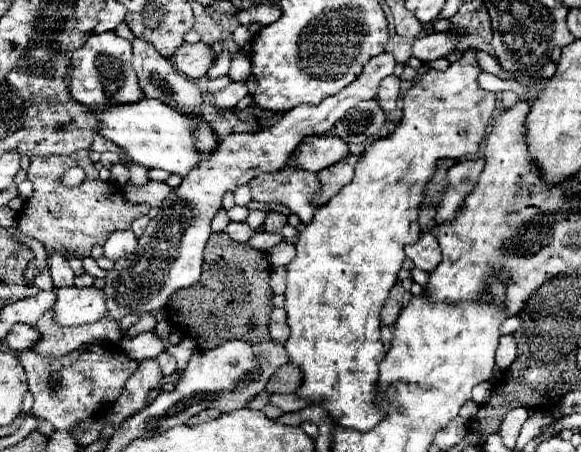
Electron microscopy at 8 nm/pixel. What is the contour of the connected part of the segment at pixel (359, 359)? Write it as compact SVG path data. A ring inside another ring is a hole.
M466 49L464 55L452 63L446 71L436 71L436 69L430 69L426 71L418 83L414 83L402 97L404 101L404 107L402 107L402 121L396 125L394 133L390 133L388 137L382 137L378 141L374 141L372 145L368 145L360 157L360 161L356 163L356 175L352 179L352 183L344 185L338 195L334 195L326 205L318 207L314 211L314 219L304 227L304 231L300 233L298 237L298 245L296 245L296 257L290 261L288 265L288 289L286 289L286 313L288 313L288 325L292 329L288 341L286 341L286 351L290 355L290 361L300 365L302 373L304 373L304 381L302 381L302 387L296 391L298 395L304 395L306 399L312 399L316 405L322 405L334 419L336 425L342 425L346 429L356 429L356 431L370 431L380 419L382 419L382 411L380 407L374 403L374 393L376 393L376 381L378 381L378 365L380 361L384 359L386 351L384 351L384 345L382 345L382 339L380 339L380 309L382 309L382 303L384 299L388 297L388 291L392 289L392 285L398 281L398 271L402 269L402 261L404 261L404 245L406 243L416 243L418 237L420 237L420 227L418 227L418 211L420 211L420 205L424 201L424 187L426 183L432 179L434 171L436 171L436 165L438 165L438 159L444 159L444 157L452 157L452 159L460 159L462 155L468 155L468 153L476 153L480 149L480 141L484 139L486 135L486 127L490 123L490 117L494 113L494 107L496 107L496 95L490 93L490 91L484 91L480 85L478 85L478 75L480 75L480 65L476 61L476 49Z

